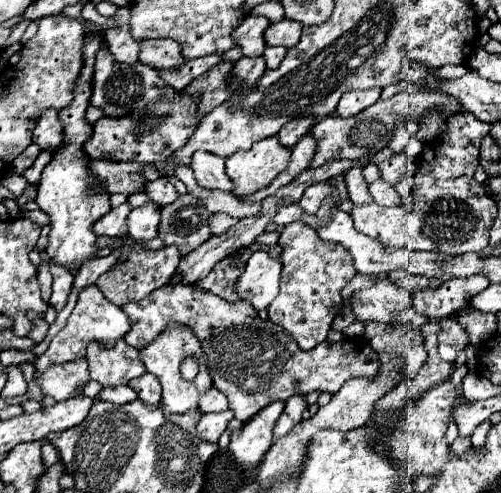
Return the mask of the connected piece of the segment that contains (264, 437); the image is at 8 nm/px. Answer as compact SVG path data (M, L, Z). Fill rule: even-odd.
M271 403L249 419L239 431L231 433L229 451L243 465L259 465L265 451L273 445L273 427L283 411L285 403Z

